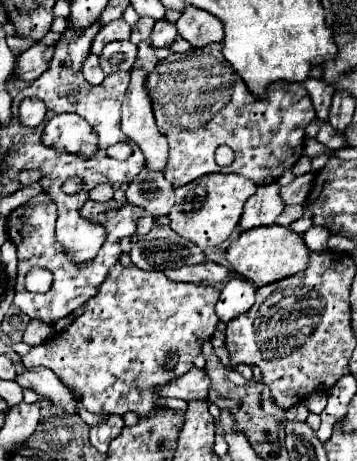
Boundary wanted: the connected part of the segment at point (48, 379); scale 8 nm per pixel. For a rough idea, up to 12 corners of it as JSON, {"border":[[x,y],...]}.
{"border":[[24,369],[16,383],[64,413],[78,399],[50,369]]}

